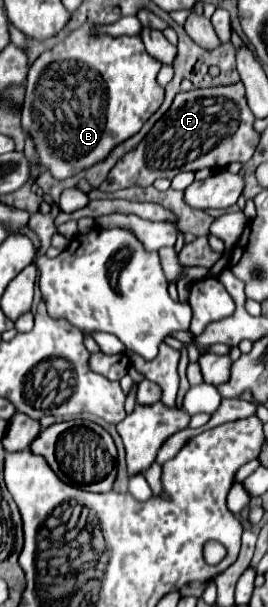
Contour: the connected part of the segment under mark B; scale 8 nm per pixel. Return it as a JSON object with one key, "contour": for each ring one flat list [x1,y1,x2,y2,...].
{"contour":[[87,25,73,31,51,51,41,53,29,67,25,103,21,111,23,129,33,137,41,165,47,167,55,179,73,177,81,169,105,159,117,143,135,135,163,103,165,91,155,81,159,69,161,63,145,51,141,37,89,37]]}

